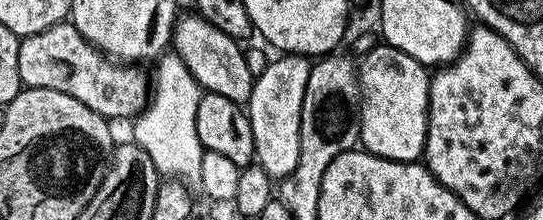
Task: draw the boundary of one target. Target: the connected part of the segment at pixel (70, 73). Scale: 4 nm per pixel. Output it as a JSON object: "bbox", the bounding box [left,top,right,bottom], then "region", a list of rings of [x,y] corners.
{"bbox":[17,21,153,121],"region":[[[70,21],[54,23],[41,33],[20,38],[17,65],[21,69],[24,88],[57,89],[57,93],[69,93],[69,97],[77,97],[81,105],[89,105],[93,113],[101,113],[109,121],[138,116],[147,106],[153,90],[142,66],[121,63],[104,55],[81,37]]]}

